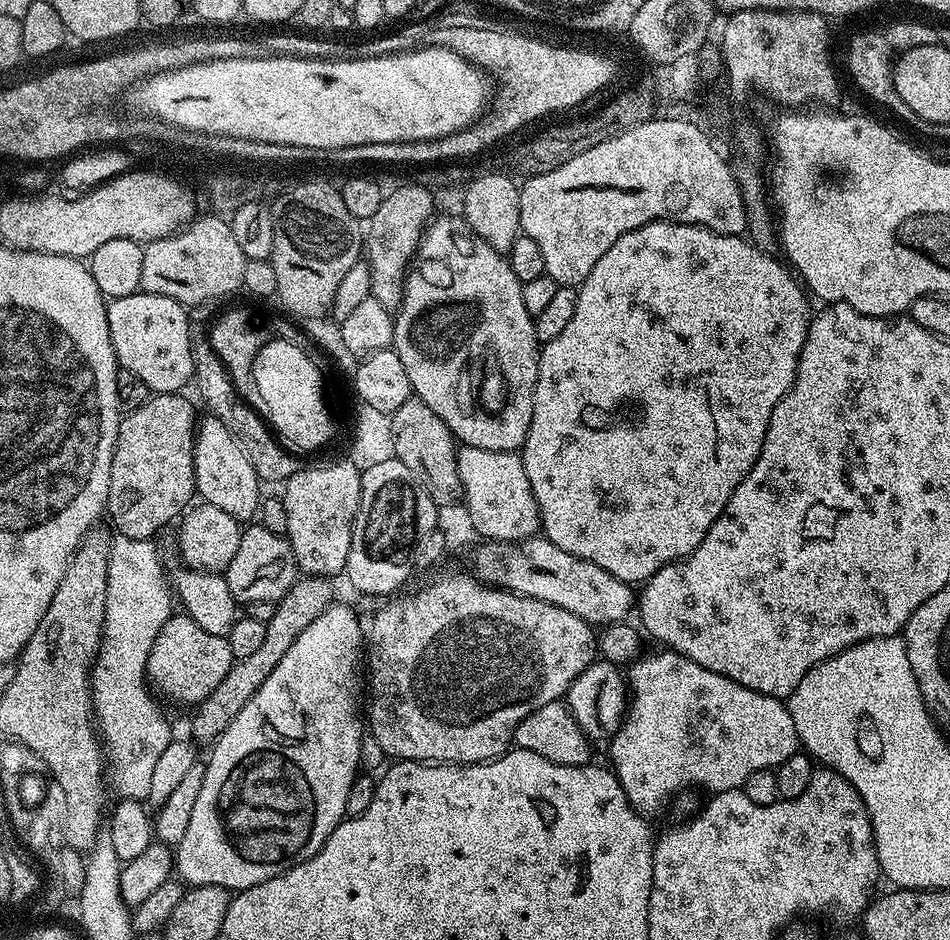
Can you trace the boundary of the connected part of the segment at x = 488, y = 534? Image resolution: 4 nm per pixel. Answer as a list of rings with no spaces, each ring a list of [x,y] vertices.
[[[461,447],[456,453],[458,462],[458,478],[462,478],[464,487],[463,507],[468,507],[468,520],[478,535],[484,536],[488,542],[512,544],[516,540],[528,540],[541,531],[538,502],[534,502],[534,490],[530,490],[530,482],[526,478],[526,466],[523,455],[519,451],[499,452],[498,450],[482,450],[481,448]]]

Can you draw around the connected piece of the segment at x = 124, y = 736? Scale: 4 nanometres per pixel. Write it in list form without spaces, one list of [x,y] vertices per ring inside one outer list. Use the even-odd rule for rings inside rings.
[[[122,535],[113,539],[110,570],[106,578],[104,636],[100,640],[100,653],[96,655],[96,662],[92,665],[92,711],[94,723],[106,749],[111,787],[112,784],[116,787],[117,797],[143,801],[147,801],[150,794],[154,765],[162,755],[162,750],[166,750],[166,746],[174,739],[171,726],[152,702],[153,693],[146,679],[154,638],[158,638],[158,630],[162,630],[162,626],[166,626],[166,622],[174,614],[174,592],[170,587],[170,580],[164,577],[164,564],[154,545],[152,540],[126,538]]]

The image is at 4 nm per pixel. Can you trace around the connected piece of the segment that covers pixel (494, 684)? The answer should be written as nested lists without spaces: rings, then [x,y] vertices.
[[[465,571],[465,572],[466,572],[466,573],[464,573],[464,572],[456,572],[456,573],[454,573],[454,574],[453,574],[453,576],[440,576],[440,577],[438,577],[438,578],[437,578],[437,580],[436,580],[436,581],[434,581],[434,582],[433,582],[433,584],[428,584],[428,585],[426,585],[426,586],[425,586],[425,588],[424,588],[424,589],[422,589],[422,590],[421,590],[421,592],[416,592],[416,593],[414,593],[414,594],[413,594],[413,596],[412,596],[412,597],[410,597],[410,598],[409,598],[409,600],[404,600],[404,601],[400,601],[400,600],[396,600],[396,599],[393,599],[393,600],[392,600],[392,601],[391,601],[391,602],[388,602],[388,603],[392,603],[392,602],[393,602],[393,604],[388,604],[388,605],[386,605],[386,606],[385,606],[385,608],[384,608],[384,609],[382,609],[382,610],[381,610],[381,612],[380,612],[380,613],[378,613],[378,614],[377,614],[377,616],[376,616],[376,617],[374,617],[374,618],[373,618],[373,620],[372,620],[372,632],[371,632],[371,628],[370,628],[370,631],[369,631],[369,632],[368,632],[368,633],[367,633],[367,636],[366,636],[366,696],[367,696],[367,700],[366,700],[366,724],[367,724],[367,727],[368,727],[368,724],[369,724],[369,726],[370,726],[370,727],[372,727],[372,728],[369,728],[369,729],[370,729],[370,734],[371,734],[371,735],[372,735],[372,736],[373,736],[373,738],[374,738],[374,739],[376,739],[376,741],[377,741],[377,742],[378,742],[378,746],[382,746],[382,750],[383,750],[383,751],[384,751],[384,755],[385,755],[385,757],[388,757],[388,758],[391,758],[391,759],[392,759],[392,760],[393,760],[393,761],[396,761],[396,762],[399,762],[399,761],[401,761],[401,760],[418,760],[418,761],[421,761],[421,762],[431,762],[431,763],[433,763],[433,764],[483,764],[483,763],[484,763],[484,761],[485,761],[485,760],[494,760],[494,759],[496,759],[496,757],[498,757],[498,756],[502,756],[502,755],[504,755],[504,753],[505,753],[505,752],[507,752],[507,751],[509,751],[509,748],[510,748],[510,745],[511,745],[511,744],[512,744],[512,743],[513,743],[513,739],[512,739],[512,735],[513,735],[513,734],[514,734],[514,730],[515,730],[515,729],[516,729],[516,727],[517,727],[517,726],[518,726],[518,722],[522,722],[522,718],[526,718],[526,714],[530,714],[530,713],[531,713],[531,712],[533,712],[533,711],[534,711],[534,710],[538,710],[538,709],[539,709],[539,708],[541,708],[541,707],[542,707],[542,706],[546,706],[546,705],[547,705],[547,704],[549,704],[549,703],[550,703],[550,702],[554,702],[554,701],[555,701],[555,700],[560,700],[560,699],[561,699],[561,697],[563,697],[563,696],[564,696],[564,695],[565,695],[565,693],[567,693],[567,690],[568,690],[568,687],[569,687],[569,686],[570,686],[570,685],[572,685],[572,683],[573,683],[573,682],[574,682],[574,678],[578,678],[578,674],[582,674],[582,670],[586,670],[586,666],[590,666],[590,665],[591,665],[591,664],[593,664],[593,663],[594,663],[594,661],[595,661],[595,660],[596,660],[596,659],[597,659],[597,656],[598,656],[598,651],[597,651],[597,639],[598,639],[598,636],[597,636],[597,633],[596,633],[596,632],[595,632],[595,631],[594,631],[594,628],[593,628],[593,625],[591,625],[591,624],[588,624],[588,623],[587,623],[587,622],[585,622],[585,620],[583,620],[583,619],[582,619],[582,618],[578,618],[578,614],[570,614],[570,610],[566,610],[566,609],[565,609],[565,608],[563,608],[563,607],[562,607],[562,606],[554,606],[554,605],[553,605],[553,604],[551,604],[551,603],[550,603],[550,602],[542,602],[542,601],[541,601],[541,600],[539,600],[539,599],[538,599],[538,598],[534,598],[534,597],[533,597],[533,596],[520,596],[520,595],[519,595],[519,594],[518,594],[518,593],[516,593],[516,592],[510,592],[510,591],[507,591],[507,590],[505,590],[505,589],[503,589],[503,588],[493,588],[493,587],[491,587],[491,586],[489,586],[489,585],[486,585],[486,584],[481,584],[481,583],[480,583],[480,581],[479,581],[479,580],[477,580],[477,579],[476,579],[476,577],[475,577],[475,575],[472,575],[472,574],[469,574],[469,573],[468,573],[468,572],[467,572],[467,571]]]

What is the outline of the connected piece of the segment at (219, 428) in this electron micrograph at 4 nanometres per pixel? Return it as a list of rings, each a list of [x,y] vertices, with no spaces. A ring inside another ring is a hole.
[[[208,414],[205,417],[199,421],[194,446],[194,474],[199,499],[210,506],[218,506],[218,510],[226,510],[226,514],[235,520],[251,521],[260,511],[262,481],[254,466],[250,466],[246,454],[238,450],[238,442],[234,442],[230,430],[226,430],[216,416]]]

